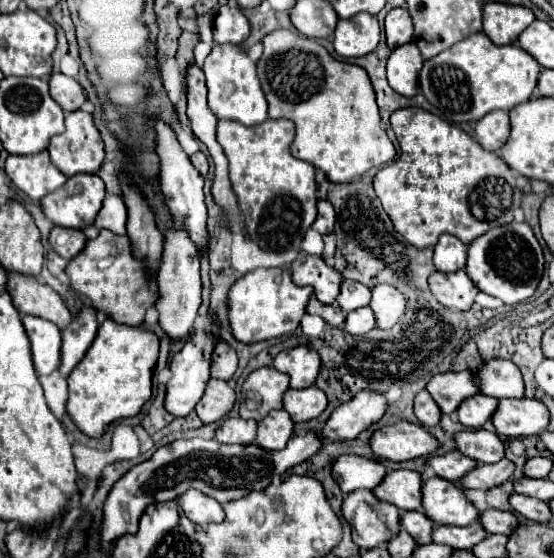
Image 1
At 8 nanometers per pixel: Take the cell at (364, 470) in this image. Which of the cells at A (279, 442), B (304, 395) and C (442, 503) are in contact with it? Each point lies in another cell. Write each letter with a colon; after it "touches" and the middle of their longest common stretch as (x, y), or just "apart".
A: apart
B: apart
C: apart

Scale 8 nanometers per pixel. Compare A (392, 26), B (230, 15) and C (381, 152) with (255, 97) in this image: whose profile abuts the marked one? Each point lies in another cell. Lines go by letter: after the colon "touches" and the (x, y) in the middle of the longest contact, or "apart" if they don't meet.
A: apart
B: touches (228, 42)
C: touches (263, 91)

